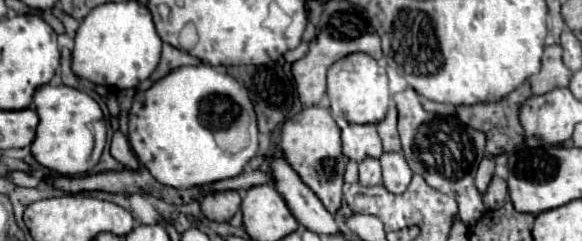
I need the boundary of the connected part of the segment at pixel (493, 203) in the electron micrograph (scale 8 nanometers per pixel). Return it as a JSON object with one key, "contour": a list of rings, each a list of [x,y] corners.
{"contour":[[[494,176],[486,194],[484,194],[484,206],[486,210],[498,210],[500,206],[504,206],[508,196],[508,188],[506,188],[506,180],[500,176]]]}

